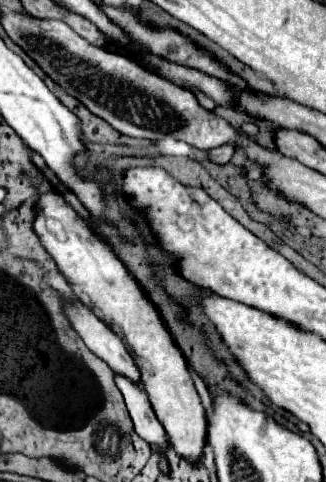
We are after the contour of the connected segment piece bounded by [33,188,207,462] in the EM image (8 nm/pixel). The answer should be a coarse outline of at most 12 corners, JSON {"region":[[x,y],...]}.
{"region":[[53,188],[33,230],[123,340],[135,432],[197,462],[205,408],[139,282]]}

